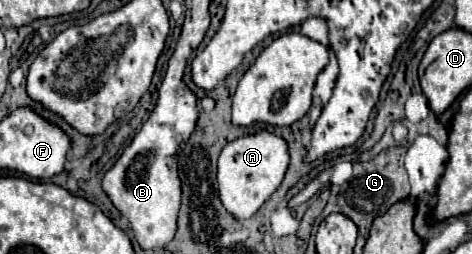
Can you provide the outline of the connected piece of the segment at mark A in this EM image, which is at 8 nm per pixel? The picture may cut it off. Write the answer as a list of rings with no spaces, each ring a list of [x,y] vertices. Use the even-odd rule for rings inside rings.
[[[266,129],[230,141],[222,149],[218,159],[218,185],[220,185],[222,205],[226,205],[226,211],[242,219],[252,217],[282,183],[288,161],[290,161],[288,143]]]

